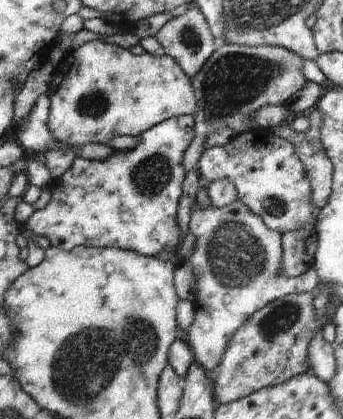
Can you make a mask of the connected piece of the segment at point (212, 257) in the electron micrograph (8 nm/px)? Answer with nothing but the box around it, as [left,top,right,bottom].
[187,200,321,372]

